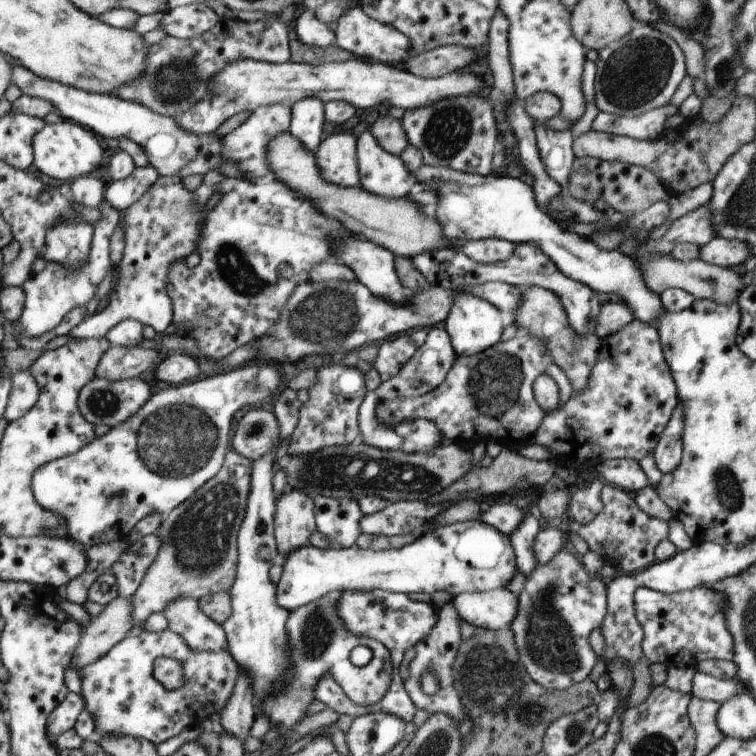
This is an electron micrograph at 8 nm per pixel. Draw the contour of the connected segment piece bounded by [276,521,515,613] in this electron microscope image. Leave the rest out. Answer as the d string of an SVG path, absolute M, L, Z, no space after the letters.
M462 521L434 527L431 532L422 533L415 542L399 550L374 551L361 549L356 544L351 548L342 549L319 549L305 546L287 554L285 558L282 558L281 565L281 576L276 583L276 600L277 606L285 608L289 613L328 593L344 590L359 592L387 590L407 595L412 593L430 595L431 592L443 590L449 592L452 597L461 593L487 592L506 586L515 570L512 542L508 536L491 525L479 521Z

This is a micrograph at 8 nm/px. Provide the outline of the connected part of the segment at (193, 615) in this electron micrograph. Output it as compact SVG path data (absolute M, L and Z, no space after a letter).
M177 598L163 610L169 620L169 630L185 638L191 652L221 652L227 650L226 638L220 624L213 622L193 598Z

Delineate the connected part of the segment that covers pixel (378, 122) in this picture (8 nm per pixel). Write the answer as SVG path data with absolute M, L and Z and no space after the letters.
M387 113L382 114L375 120L370 132L376 143L385 152L393 156L399 156L408 146L408 137L405 136L401 121L391 118Z

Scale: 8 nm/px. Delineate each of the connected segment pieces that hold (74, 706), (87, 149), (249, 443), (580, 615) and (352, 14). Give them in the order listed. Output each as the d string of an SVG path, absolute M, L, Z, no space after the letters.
M69 691L67 698L49 715L48 734L58 737L75 729L84 709L85 699L82 695Z
M62 120L56 124L47 125L33 141L36 168L43 174L64 180L65 184L83 176L91 176L103 158L103 148L97 136L87 130L84 125Z
M255 408L247 410L233 428L233 451L250 461L271 452L279 440L279 426L271 411Z
M561 548L547 564L537 563L537 568L525 578L523 590L516 595L517 616L510 624L515 637L516 648L519 650L521 664L528 669L533 682L549 690L561 690L581 682L591 668L595 666L597 658L587 644L587 636L591 630L599 628L605 616L605 586L601 586L599 578L593 580L597 586L585 586L589 582L589 574L583 570L581 562Z
M359 6L357 8L349 8L347 12L343 12L339 16L333 34L335 36L335 44L341 50L350 52L353 56L359 56L359 58L364 60L383 63L387 66L401 67L402 61L407 57L407 52L409 52L407 36L403 36L401 32L392 26L385 26L372 18L367 18Z

